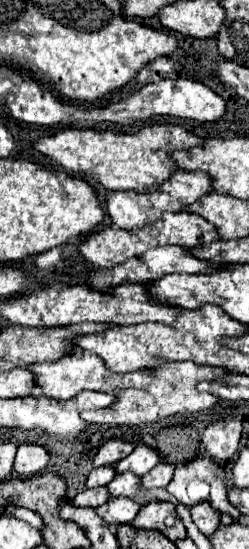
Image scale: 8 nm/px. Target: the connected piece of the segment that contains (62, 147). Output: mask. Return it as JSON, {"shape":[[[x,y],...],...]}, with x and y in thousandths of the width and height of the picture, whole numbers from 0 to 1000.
{"shape":[[[610,226],[546,244],[458,244],[386,237],[265,233],[217,248],[137,259],[137,270],[193,288],[225,291],[265,313],[353,317],[434,346],[530,346],[554,353],[594,350],[610,339],[659,335],[707,310],[691,291],[699,273],[763,273],[819,262],[819,255],[715,226]]]}

